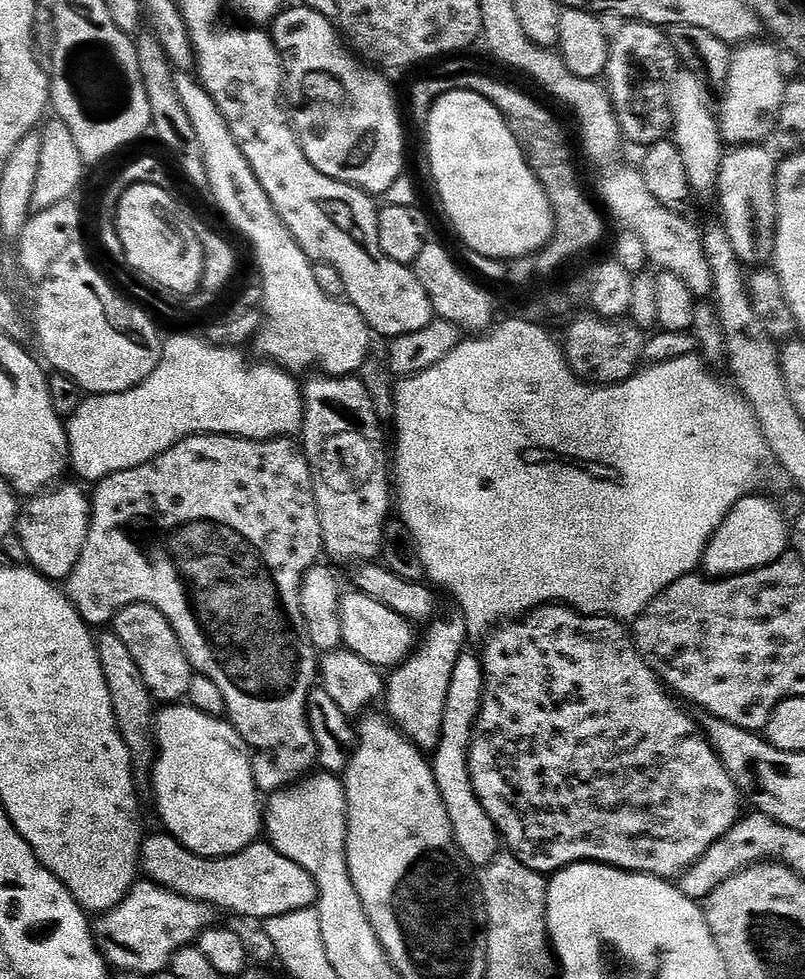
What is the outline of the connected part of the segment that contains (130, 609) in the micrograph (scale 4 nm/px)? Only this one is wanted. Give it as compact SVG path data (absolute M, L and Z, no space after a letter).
M131 604L116 615L114 631L130 650L134 662L138 662L138 670L142 670L142 678L146 678L146 686L150 686L152 695L157 701L180 702L187 697L194 669L192 663L186 658L186 650L182 650L182 642L178 642L178 634L174 634L174 626L170 626L170 622L166 622L166 614L154 610L154 606L149 604Z

